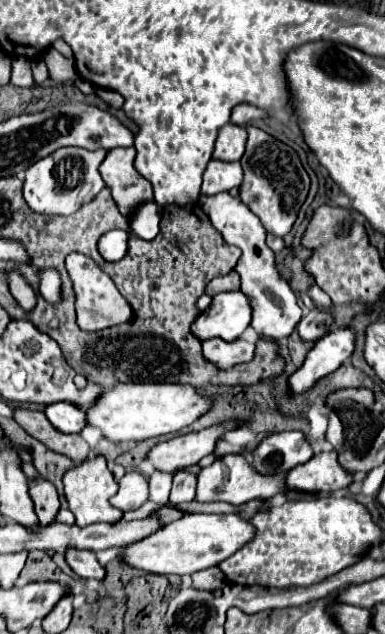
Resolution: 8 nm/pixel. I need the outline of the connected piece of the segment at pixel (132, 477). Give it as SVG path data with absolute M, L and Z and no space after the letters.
M129 471L119 481L119 491L109 499L121 511L139 509L149 497L149 485L139 471Z

